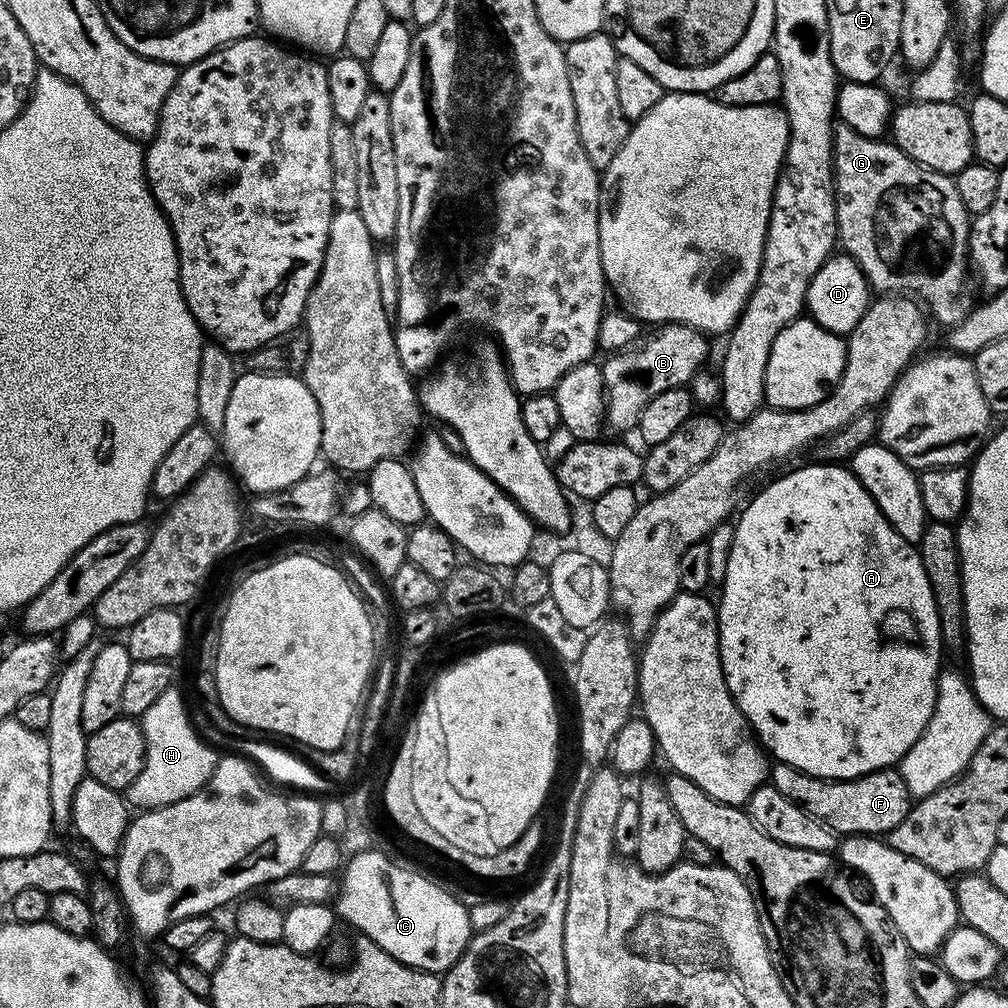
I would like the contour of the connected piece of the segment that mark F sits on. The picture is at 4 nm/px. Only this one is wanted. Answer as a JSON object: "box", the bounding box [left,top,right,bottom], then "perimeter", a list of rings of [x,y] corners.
{"box":[770,763,910,836],"perimeter":[[[773,763],[770,768],[770,783],[782,794],[782,798],[790,798],[794,806],[806,810],[818,822],[822,822],[831,832],[845,836],[875,836],[887,834],[894,830],[906,818],[910,807],[910,797],[904,779],[895,767],[879,768],[865,776],[853,780],[824,780],[821,776],[811,776],[789,764]]]}

